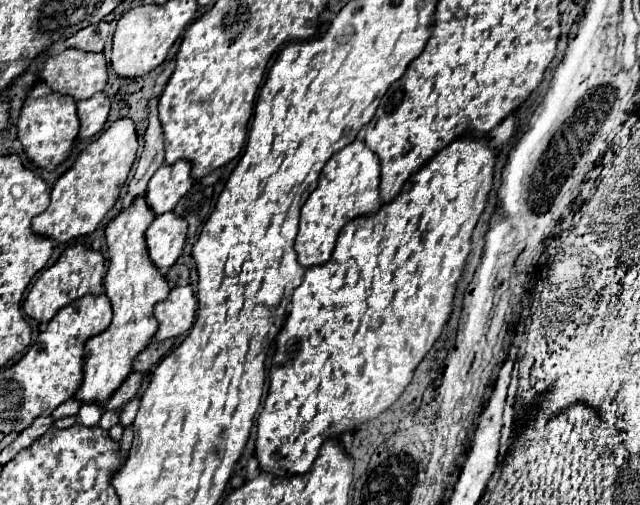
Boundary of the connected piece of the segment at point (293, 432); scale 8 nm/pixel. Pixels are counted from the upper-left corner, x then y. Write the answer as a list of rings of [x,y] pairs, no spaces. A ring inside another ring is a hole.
[[[464,137],[458,141],[452,141],[446,149],[442,149],[436,157],[432,157],[418,173],[414,173],[402,187],[402,193],[388,205],[382,205],[376,215],[370,217],[356,217],[344,229],[340,231],[336,249],[330,257],[328,263],[322,263],[318,267],[306,269],[302,285],[294,291],[292,295],[292,309],[286,317],[284,329],[278,335],[276,341],[276,353],[272,357],[272,367],[270,367],[270,387],[268,387],[268,397],[264,401],[264,409],[258,417],[258,437],[256,437],[256,459],[260,463],[260,471],[272,473],[272,477],[294,477],[294,475],[304,475],[308,473],[308,467],[316,461],[320,455],[320,447],[328,439],[338,439],[346,431],[356,431],[362,423],[376,419],[380,413],[390,409],[394,401],[404,393],[408,383],[414,377],[416,367],[420,361],[430,353],[434,343],[440,339],[444,325],[450,319],[452,313],[452,301],[456,295],[458,281],[464,273],[466,259],[472,251],[472,231],[486,207],[486,197],[492,189],[492,175],[494,175],[494,161],[496,153],[490,149],[490,143],[486,137],[474,139],[474,137]]]

